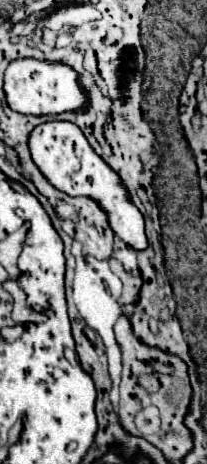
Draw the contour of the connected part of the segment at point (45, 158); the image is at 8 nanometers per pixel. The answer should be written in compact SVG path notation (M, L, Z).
M51 120L35 126L29 134L29 150L35 166L49 180L49 184L53 184L57 190L69 196L89 196L97 200L101 208L109 214L111 228L125 244L133 246L135 250L147 248L145 224L141 212L129 202L127 192L119 182L119 176L93 152L87 138L73 122Z

